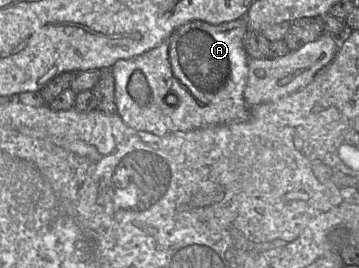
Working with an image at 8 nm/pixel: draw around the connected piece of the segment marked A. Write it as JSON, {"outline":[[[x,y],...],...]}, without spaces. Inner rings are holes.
{"outline":[[[244,17],[221,24],[194,20],[176,28],[157,47],[130,59],[117,60],[110,68],[115,82],[116,113],[127,126],[157,136],[247,121],[250,107],[244,99],[249,75],[249,57],[243,45],[246,31]],[[136,70],[146,76],[153,92],[148,107],[139,107],[127,90],[129,78]]]}

